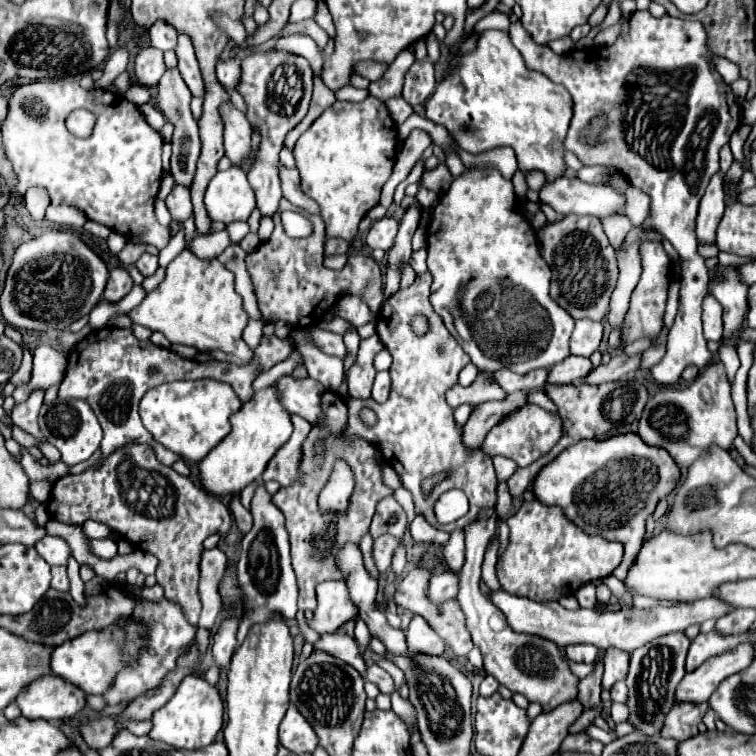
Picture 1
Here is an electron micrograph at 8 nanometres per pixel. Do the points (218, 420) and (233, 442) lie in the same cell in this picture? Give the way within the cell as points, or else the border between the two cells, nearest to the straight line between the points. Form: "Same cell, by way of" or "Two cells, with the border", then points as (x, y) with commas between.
Two cells, with the border (198, 464), (229, 434), (231, 431), (230, 417), (241, 408), (242, 403)

